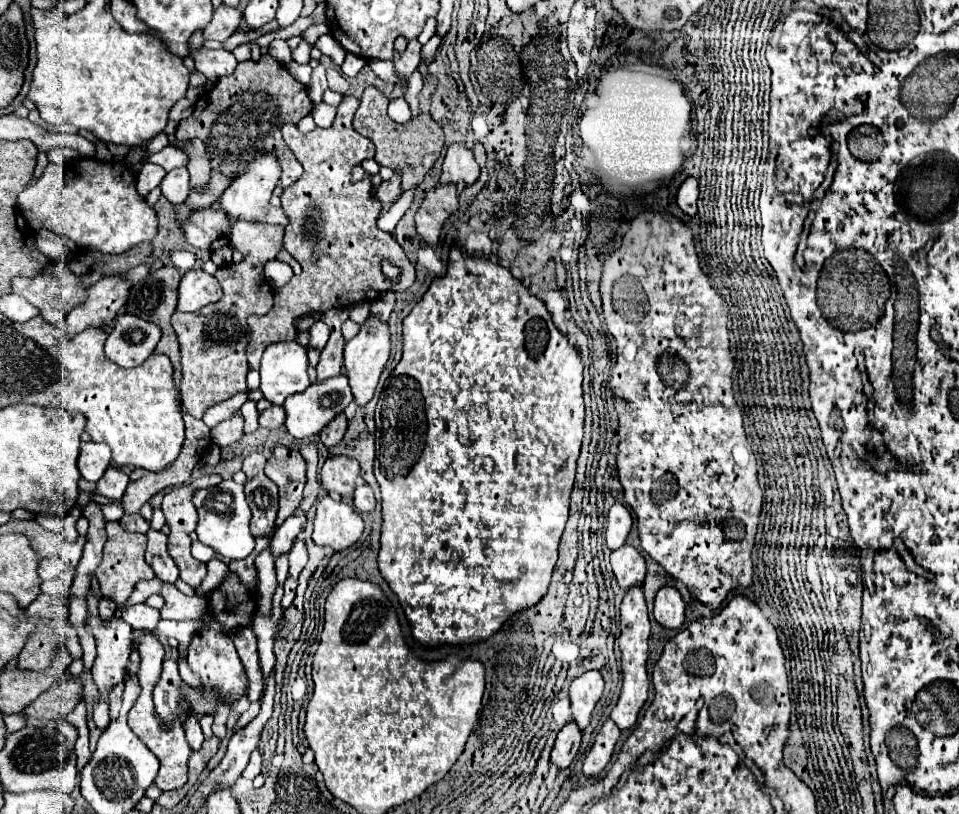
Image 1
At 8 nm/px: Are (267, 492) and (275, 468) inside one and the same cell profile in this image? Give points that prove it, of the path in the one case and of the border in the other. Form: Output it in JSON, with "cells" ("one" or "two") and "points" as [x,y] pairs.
{"cells":"two","points":[[268,457],[267,463],[264,467],[264,471],[265,474],[273,482],[275,482],[276,487],[278,487],[279,497],[274,530]]}

